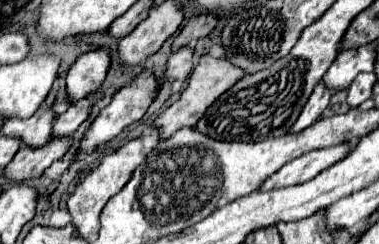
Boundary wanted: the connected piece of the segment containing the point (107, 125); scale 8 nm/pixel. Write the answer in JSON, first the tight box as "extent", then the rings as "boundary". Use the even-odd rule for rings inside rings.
{"extent":[79,69,159,153],"boundary":[[[143,69],[143,71],[137,75],[137,79],[135,79],[131,85],[119,89],[119,91],[113,95],[111,103],[109,103],[105,109],[101,109],[101,113],[93,119],[93,123],[89,125],[89,129],[85,131],[85,135],[83,135],[83,139],[81,139],[79,153],[93,153],[93,151],[97,151],[99,145],[103,145],[103,143],[115,139],[123,129],[127,129],[131,123],[139,121],[139,119],[145,115],[145,111],[147,111],[147,107],[151,105],[151,101],[155,99],[157,89],[159,89],[159,87],[157,87],[155,77],[151,75],[151,71]]]}

